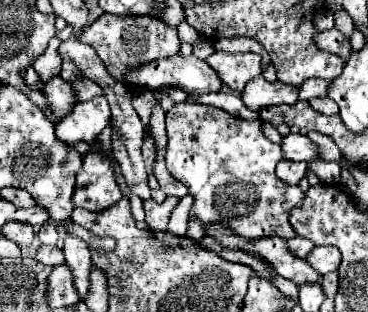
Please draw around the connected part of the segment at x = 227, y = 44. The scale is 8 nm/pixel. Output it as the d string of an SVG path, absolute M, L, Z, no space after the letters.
M249 37L221 38L215 40L213 45L216 51L225 51L229 53L250 51L260 54L262 57L263 71L270 65L270 57L267 51L259 43Z

